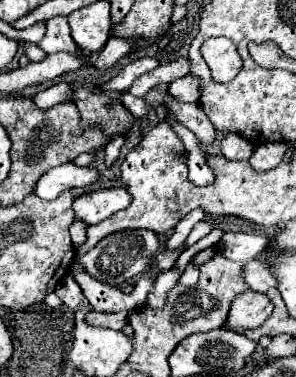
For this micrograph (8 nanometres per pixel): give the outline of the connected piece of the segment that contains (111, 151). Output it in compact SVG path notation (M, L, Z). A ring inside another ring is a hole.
M112 138L112 142L104 148L106 152L106 162L116 162L118 156L120 156L120 148L124 146L124 140L122 138Z

